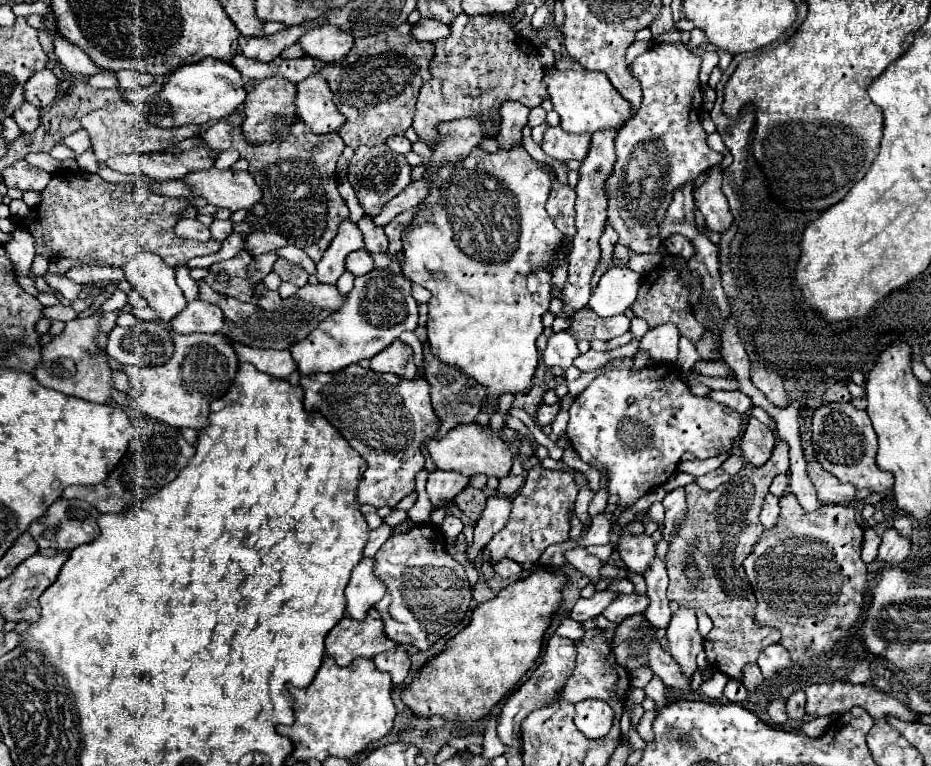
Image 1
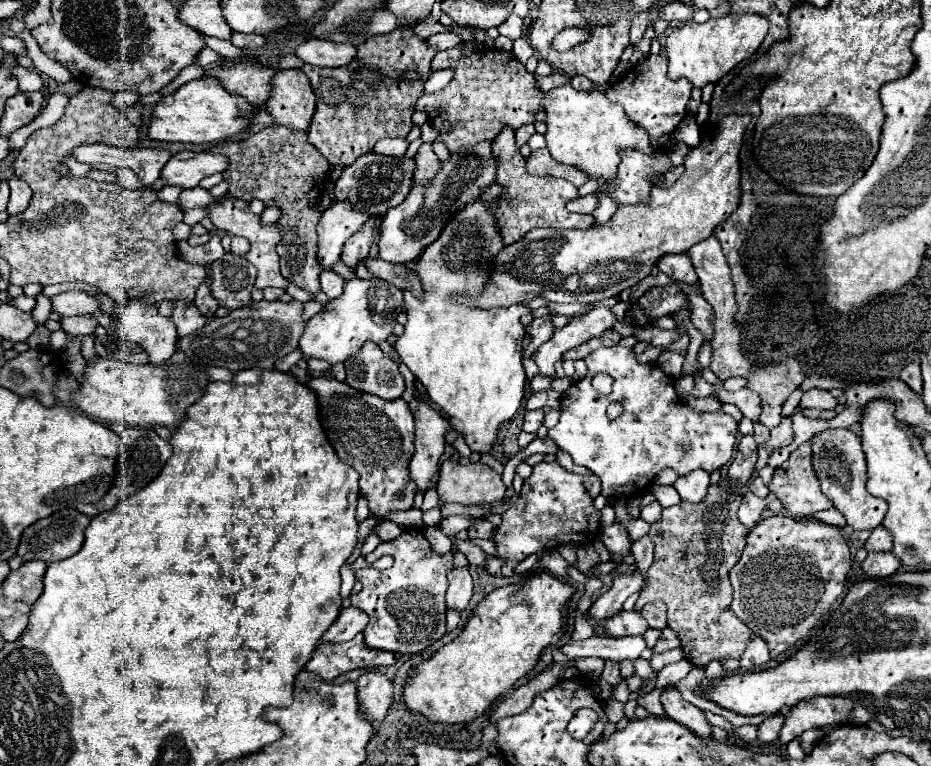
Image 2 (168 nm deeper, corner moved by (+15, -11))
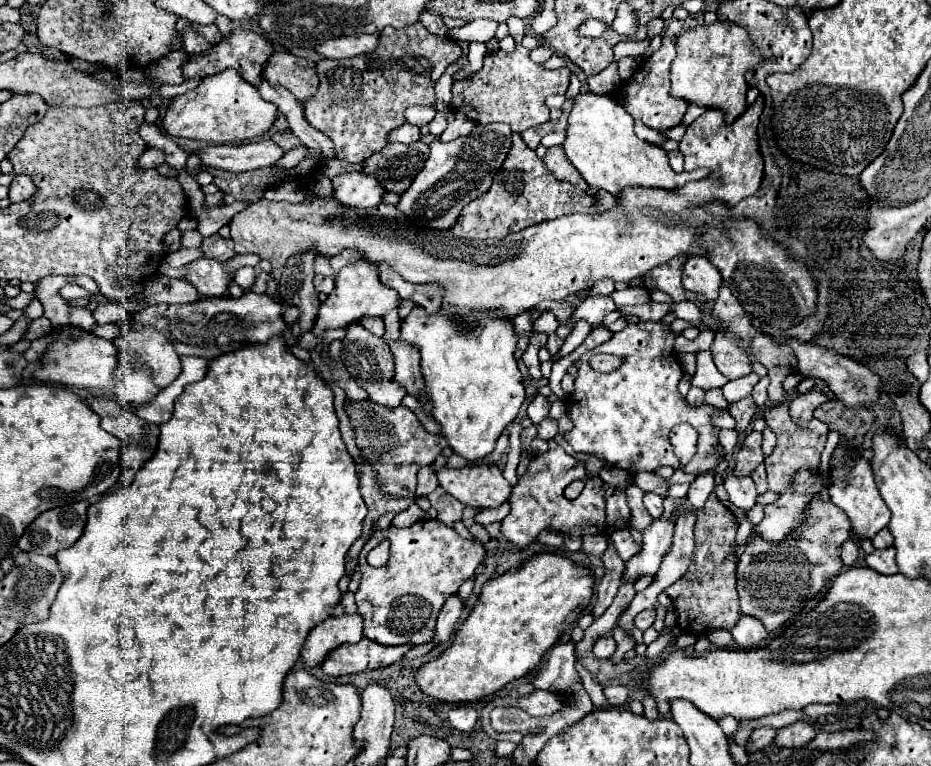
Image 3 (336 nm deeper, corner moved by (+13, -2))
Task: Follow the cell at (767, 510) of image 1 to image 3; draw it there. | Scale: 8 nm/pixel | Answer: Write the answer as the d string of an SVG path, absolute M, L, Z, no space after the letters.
M728 475L728 477L724 479L724 487L726 487L726 491L728 491L730 501L732 501L736 507L748 511L748 509L752 509L752 507L756 505L758 493L756 493L756 485L754 485L754 481L752 481L750 477L740 477L740 479L738 479L738 477L734 477L734 475Z

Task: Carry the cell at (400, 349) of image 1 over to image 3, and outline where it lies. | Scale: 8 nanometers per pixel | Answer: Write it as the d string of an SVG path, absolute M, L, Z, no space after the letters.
M360 323L350 325L346 331L346 337L342 339L342 363L346 365L352 379L368 393L368 397L380 405L386 407L398 407L402 397L406 395L404 387L398 385L394 377L394 355L390 353L388 343L384 343L382 337L372 335L368 329L364 329Z

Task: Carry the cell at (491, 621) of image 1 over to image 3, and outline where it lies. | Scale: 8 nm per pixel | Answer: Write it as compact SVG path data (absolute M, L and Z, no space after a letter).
M538 553L528 559L520 569L508 571L482 587L478 603L474 605L470 617L464 621L456 633L452 645L442 651L434 661L424 663L416 669L416 683L420 691L428 697L448 703L452 707L474 703L486 695L496 693L506 683L524 677L538 667L544 653L558 641L558 637L576 621L576 617L590 605L594 595L594 579L588 567L578 567L570 559L558 553Z

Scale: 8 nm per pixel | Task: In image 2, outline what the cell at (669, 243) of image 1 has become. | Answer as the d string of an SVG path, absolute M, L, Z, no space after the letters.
M670 254L668 258L660 258L658 270L662 270L666 276L670 276L676 282L698 284L698 278L688 254Z

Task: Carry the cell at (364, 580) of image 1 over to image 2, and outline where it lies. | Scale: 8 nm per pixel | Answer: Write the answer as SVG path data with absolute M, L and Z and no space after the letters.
M346 608L340 612L336 622L322 634L322 642L348 642L358 632L364 632L368 624L368 616L362 610Z

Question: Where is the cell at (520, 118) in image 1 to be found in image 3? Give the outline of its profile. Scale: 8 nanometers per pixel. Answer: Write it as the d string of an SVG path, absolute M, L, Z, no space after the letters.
M518 133L512 137L510 153L502 169L494 175L490 189L472 199L460 213L456 225L450 229L456 237L466 239L502 239L508 233L522 231L530 225L550 221L570 213L598 213L594 209L594 197L568 181L558 181L542 163L542 159L522 141Z

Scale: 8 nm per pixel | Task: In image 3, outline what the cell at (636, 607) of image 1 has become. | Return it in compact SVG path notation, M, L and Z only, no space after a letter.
M654 609L640 611L640 613L636 615L636 619L634 619L634 625L636 625L640 631L644 631L644 629L652 627L652 623L654 623L654 617L656 617L656 611L654 611Z

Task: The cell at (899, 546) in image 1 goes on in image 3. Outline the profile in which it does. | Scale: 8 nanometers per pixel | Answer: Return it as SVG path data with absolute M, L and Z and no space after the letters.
M888 547L888 549L876 549L874 553L866 555L866 565L882 575L894 575L898 573L898 565L896 565L896 549L894 547Z

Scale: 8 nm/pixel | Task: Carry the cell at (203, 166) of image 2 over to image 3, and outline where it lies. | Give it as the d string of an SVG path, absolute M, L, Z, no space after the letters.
M258 141L246 145L208 145L196 151L200 165L224 171L252 171L274 165L284 151L272 141Z

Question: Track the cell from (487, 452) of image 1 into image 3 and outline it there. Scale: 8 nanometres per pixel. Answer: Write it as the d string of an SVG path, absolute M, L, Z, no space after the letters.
M444 465L438 469L436 477L442 489L464 505L476 509L498 507L512 491L512 485L504 479L496 465L466 465L460 469Z

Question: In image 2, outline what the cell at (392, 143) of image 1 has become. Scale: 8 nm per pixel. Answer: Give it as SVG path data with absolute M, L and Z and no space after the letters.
M384 138L374 146L374 152L384 154L384 156L404 156L408 150L408 140L406 138Z

